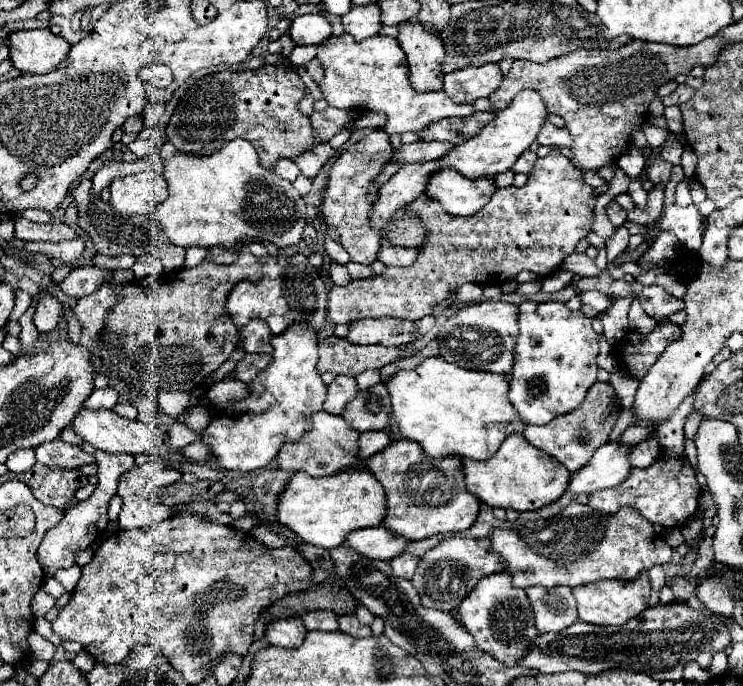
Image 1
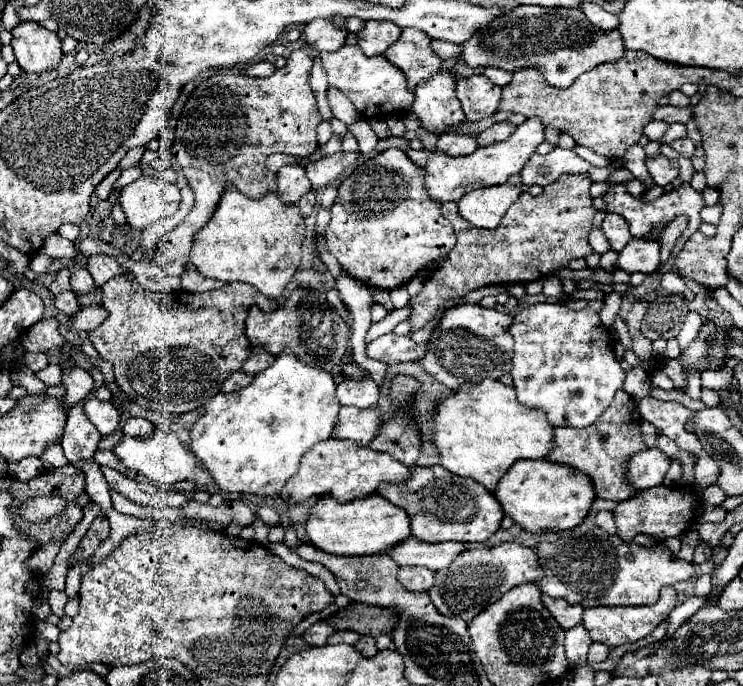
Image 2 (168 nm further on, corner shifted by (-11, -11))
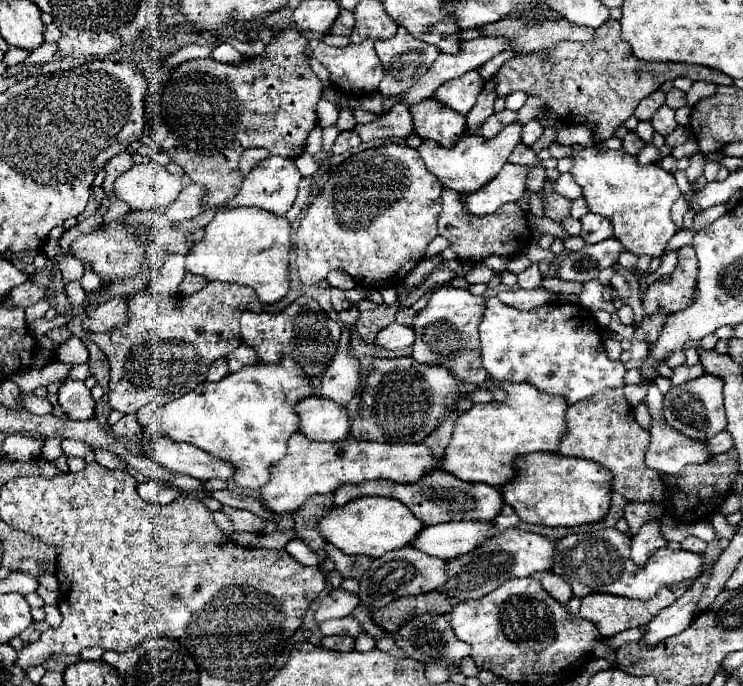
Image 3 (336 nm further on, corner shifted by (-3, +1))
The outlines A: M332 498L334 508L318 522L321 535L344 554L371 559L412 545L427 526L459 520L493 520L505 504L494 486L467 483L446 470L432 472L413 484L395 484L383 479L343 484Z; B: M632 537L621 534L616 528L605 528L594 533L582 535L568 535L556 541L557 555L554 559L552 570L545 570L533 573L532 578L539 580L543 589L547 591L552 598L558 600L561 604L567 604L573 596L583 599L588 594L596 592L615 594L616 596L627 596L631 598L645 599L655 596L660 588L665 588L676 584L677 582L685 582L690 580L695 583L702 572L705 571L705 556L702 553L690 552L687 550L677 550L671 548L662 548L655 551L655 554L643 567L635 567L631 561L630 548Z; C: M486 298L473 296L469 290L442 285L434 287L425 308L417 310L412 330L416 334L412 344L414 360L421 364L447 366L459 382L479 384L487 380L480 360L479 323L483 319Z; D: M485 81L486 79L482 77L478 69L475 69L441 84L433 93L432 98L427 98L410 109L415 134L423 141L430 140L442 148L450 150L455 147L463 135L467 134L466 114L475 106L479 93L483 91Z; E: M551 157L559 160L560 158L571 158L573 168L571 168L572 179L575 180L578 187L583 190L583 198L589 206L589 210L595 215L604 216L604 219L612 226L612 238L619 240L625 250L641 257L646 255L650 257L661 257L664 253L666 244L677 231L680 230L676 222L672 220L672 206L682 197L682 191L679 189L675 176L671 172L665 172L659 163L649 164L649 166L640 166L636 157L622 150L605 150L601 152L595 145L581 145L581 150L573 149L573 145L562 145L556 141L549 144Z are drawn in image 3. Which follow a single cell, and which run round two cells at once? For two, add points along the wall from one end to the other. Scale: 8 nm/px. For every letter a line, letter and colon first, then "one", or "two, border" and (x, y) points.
A: two, border (334, 507), (341, 506), (365, 495), (394, 497), (425, 527)
B: two, border (552, 570), (570, 585), (574, 595)
C: one
D: two, border (431, 98), (448, 107), (465, 116)
E: one

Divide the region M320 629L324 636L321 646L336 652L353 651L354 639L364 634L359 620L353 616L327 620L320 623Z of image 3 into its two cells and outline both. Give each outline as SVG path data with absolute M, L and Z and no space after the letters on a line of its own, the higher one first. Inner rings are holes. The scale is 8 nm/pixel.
M353 616L327 620L326 622L320 623L320 629L324 637L350 636L351 639L356 639L359 635L364 634L359 620Z
M327 636L322 639L321 646L336 652L353 651L354 639L350 636Z

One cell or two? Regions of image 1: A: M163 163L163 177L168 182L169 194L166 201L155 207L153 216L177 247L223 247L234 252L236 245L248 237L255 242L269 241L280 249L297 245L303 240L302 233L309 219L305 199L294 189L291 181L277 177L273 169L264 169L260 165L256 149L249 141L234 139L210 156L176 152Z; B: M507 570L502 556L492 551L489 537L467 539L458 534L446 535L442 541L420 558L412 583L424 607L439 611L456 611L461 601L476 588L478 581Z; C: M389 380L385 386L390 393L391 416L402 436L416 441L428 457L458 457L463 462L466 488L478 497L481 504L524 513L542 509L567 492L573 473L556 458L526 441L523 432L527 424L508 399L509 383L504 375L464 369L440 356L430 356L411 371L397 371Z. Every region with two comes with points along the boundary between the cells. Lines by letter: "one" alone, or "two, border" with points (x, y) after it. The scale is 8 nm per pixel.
A: one
B: one
C: two, border (522, 434), (512, 432), (499, 445), (494, 454), (485, 460), (469, 458), (461, 460)

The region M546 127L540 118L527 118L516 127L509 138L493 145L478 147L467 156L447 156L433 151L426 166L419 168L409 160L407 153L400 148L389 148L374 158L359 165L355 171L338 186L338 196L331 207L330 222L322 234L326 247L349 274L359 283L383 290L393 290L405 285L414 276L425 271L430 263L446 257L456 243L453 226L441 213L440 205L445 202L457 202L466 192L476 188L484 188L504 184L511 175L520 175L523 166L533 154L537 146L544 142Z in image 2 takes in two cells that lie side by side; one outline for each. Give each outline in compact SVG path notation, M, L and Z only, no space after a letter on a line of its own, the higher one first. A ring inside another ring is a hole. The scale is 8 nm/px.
M532 117L519 124L509 138L493 145L478 147L467 156L452 157L433 151L424 166L424 191L428 199L440 205L450 201L456 203L470 190L504 184L509 176L520 175L529 158L536 154L537 146L546 139L545 129L540 118Z
M389 148L359 165L338 186L338 196L330 210L330 222L322 234L326 247L349 274L359 283L383 290L405 285L414 276L425 271L430 263L446 257L456 243L453 226L441 213L440 204L428 199L424 191L424 168L409 160L400 148Z

